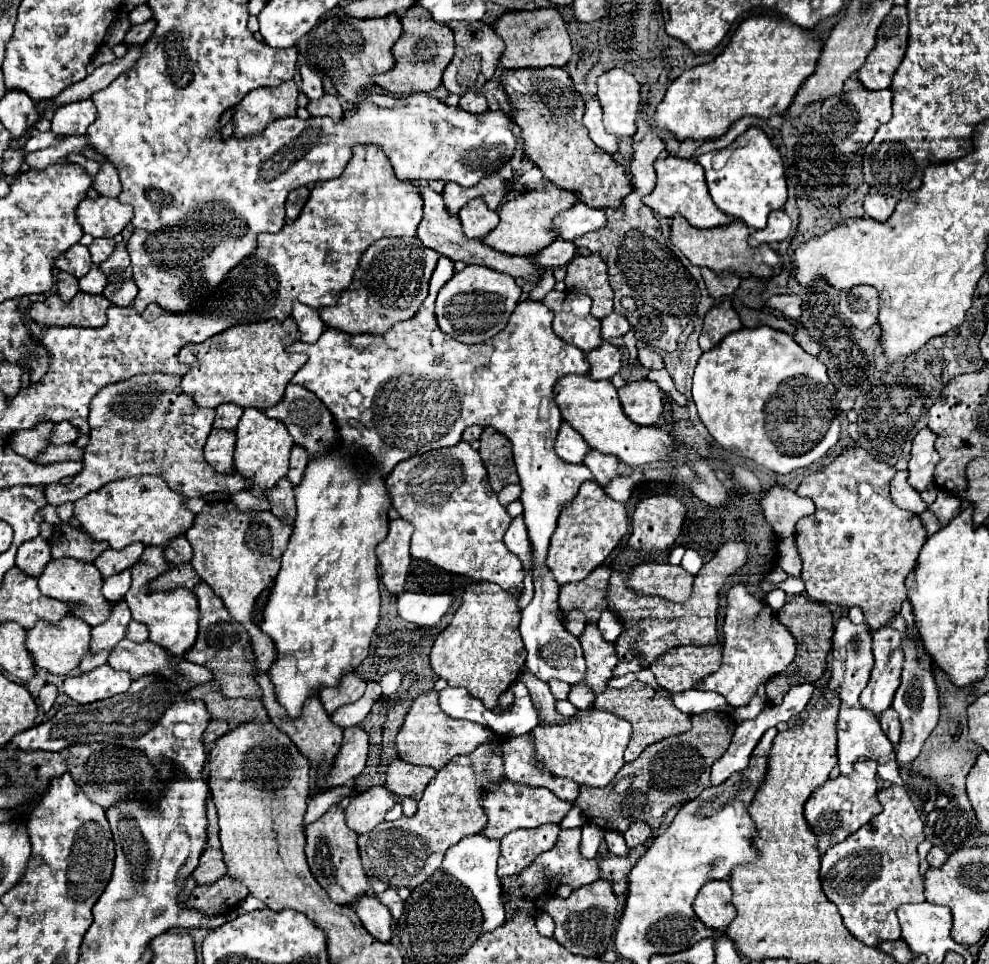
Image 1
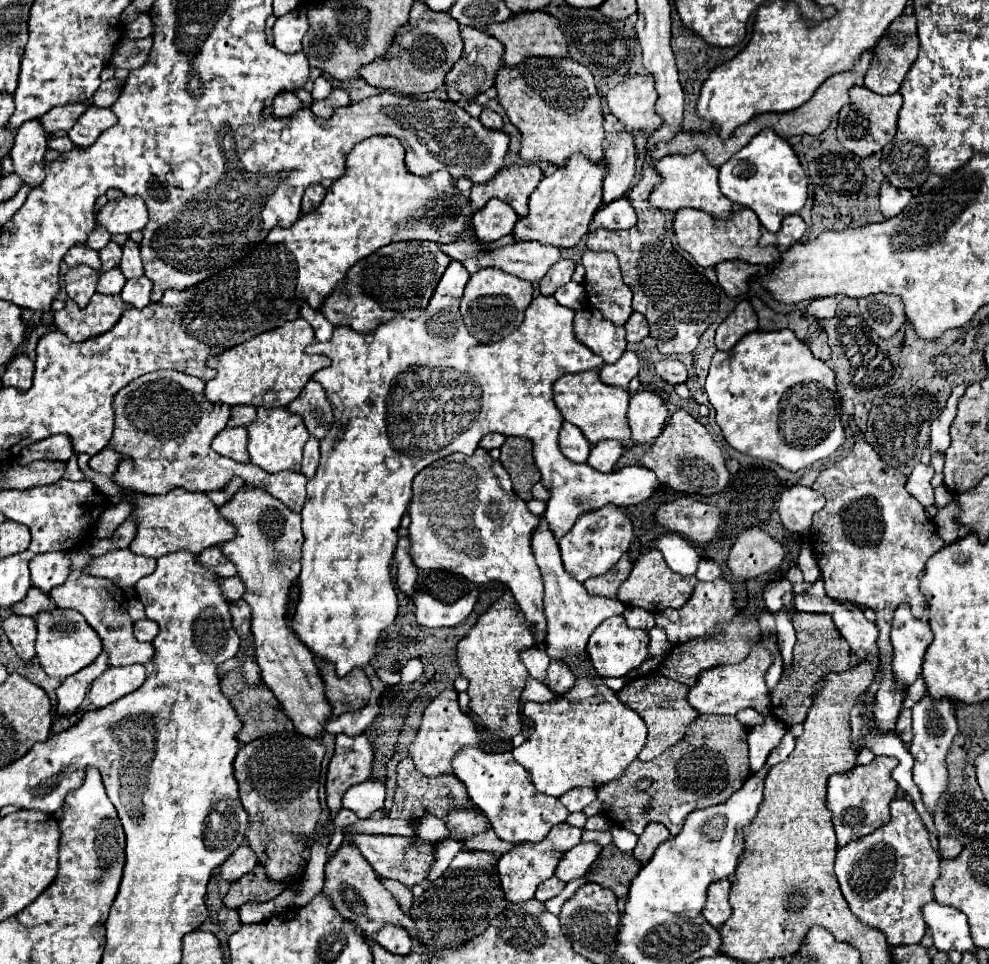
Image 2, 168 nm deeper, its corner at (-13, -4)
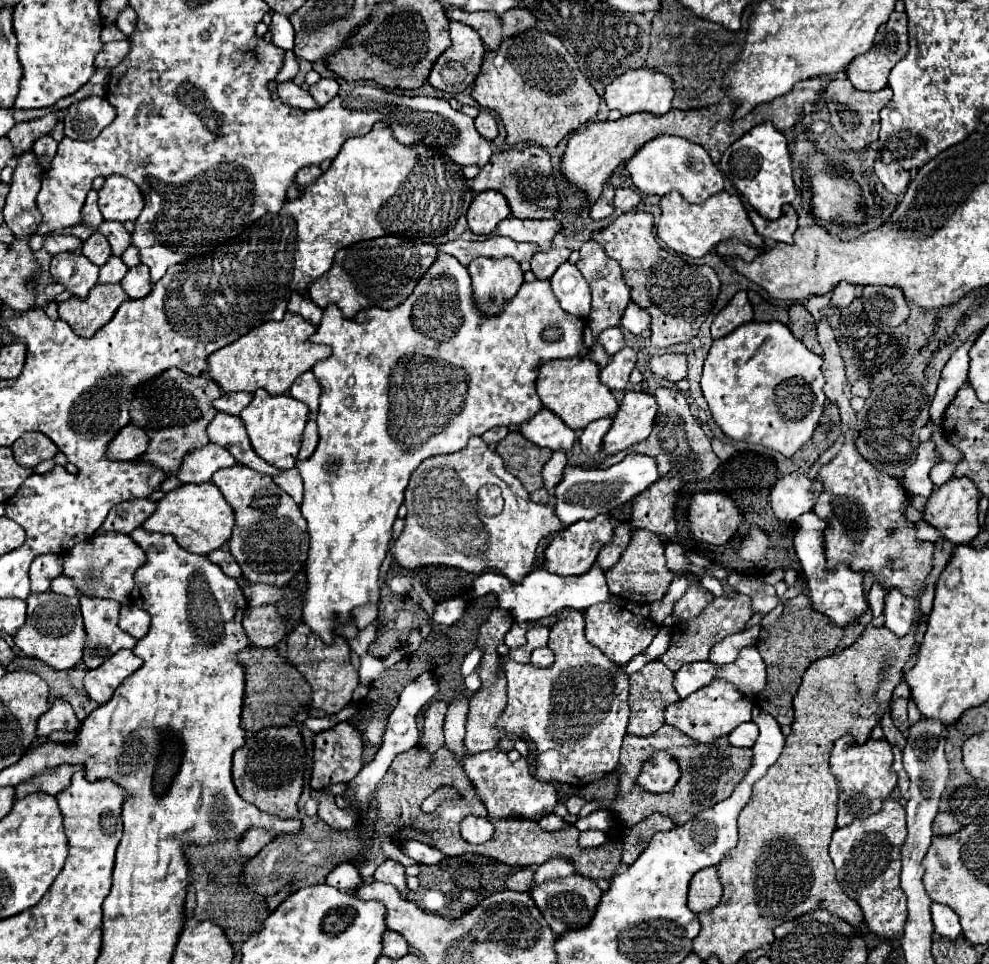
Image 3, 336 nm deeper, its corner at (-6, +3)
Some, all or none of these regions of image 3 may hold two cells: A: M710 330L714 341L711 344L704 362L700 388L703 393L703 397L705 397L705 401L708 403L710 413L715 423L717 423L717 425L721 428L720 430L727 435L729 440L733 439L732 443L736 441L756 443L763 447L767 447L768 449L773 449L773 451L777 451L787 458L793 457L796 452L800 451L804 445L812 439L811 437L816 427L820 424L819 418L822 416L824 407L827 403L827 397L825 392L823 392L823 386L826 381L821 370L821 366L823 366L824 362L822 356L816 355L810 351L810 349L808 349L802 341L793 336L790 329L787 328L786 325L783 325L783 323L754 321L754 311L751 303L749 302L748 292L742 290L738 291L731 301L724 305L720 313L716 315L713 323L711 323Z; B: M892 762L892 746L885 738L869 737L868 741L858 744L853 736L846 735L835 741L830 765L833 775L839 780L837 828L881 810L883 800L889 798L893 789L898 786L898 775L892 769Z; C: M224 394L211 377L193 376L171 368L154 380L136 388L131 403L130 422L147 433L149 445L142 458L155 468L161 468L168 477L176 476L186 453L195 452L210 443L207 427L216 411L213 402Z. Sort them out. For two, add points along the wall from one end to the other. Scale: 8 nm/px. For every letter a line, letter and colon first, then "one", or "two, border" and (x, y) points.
A: two, border (753, 321), (750, 320), (740, 324), (724, 336), (714, 340)
B: one
C: one

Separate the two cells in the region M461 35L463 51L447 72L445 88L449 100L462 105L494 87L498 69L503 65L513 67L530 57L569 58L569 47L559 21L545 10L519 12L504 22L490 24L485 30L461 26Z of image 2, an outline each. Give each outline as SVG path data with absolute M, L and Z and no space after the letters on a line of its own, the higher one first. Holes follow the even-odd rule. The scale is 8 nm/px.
M524 11L519 14L513 14L510 19L490 24L485 29L490 36L498 39L504 44L503 65L513 67L530 57L538 58L553 58L557 59L569 58L569 47L566 37L564 37L562 30L559 27L559 21L554 16L543 11Z
M461 26L463 51L459 60L447 72L445 88L451 102L465 104L472 102L479 94L495 86L498 69L503 66L504 44L499 42L489 32L470 26Z

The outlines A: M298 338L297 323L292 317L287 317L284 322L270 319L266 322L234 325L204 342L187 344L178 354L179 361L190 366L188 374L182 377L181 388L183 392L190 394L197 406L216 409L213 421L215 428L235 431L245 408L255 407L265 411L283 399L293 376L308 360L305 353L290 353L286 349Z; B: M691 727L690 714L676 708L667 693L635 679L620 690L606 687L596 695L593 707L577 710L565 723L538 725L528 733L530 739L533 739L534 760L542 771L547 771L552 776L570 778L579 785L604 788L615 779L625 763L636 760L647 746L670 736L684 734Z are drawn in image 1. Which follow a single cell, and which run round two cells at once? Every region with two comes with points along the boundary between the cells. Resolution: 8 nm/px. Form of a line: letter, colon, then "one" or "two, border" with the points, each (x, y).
A: two, border (215, 408), (220, 403), (226, 402), (232, 402), (244, 408)
B: two, border (593, 707), (620, 715), (630, 724), (630, 737), (623, 751), (623, 759), (626, 762)

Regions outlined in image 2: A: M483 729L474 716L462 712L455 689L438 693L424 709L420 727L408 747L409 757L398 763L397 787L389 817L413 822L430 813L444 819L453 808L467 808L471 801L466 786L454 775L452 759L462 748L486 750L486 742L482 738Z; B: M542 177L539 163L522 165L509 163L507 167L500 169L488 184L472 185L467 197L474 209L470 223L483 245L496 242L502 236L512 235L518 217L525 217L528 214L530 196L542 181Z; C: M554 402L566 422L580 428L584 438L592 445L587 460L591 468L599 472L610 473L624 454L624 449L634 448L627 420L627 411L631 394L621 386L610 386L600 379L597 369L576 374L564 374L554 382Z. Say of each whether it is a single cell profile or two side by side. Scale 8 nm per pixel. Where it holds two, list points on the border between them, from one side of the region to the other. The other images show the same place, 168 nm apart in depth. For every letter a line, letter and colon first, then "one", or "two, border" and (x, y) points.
A: two, border (408, 757), (413, 765), (426, 775), (436, 776), (442, 773), (451, 773), (453, 775)
B: two, border (474, 210), (481, 207), (491, 197), (497, 197), (519, 216)
C: two, border (592, 445), (603, 439), (613, 439), (623, 449)

